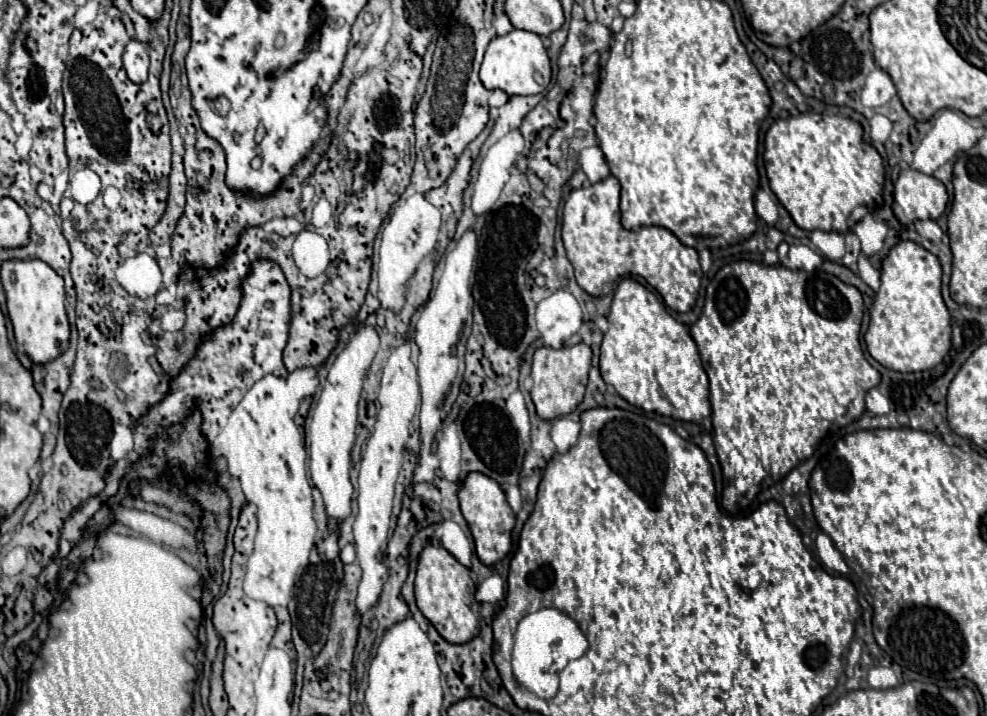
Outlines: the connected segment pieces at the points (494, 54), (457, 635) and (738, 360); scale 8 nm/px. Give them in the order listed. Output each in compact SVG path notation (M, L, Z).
M513 30L505 36L493 38L485 52L479 78L485 88L501 88L509 96L529 96L543 92L551 82L551 62L541 36L527 30Z
M425 546L417 564L415 598L421 614L449 644L465 644L479 634L479 606L475 602L475 582L471 570L457 564L441 546Z
M739 260L733 264L723 266L715 278L709 282L705 292L705 306L701 318L691 326L691 338L695 340L703 368L709 376L711 384L711 410L713 410L713 430L715 430L715 450L723 468L723 476L729 482L729 488L723 492L723 508L731 516L741 516L749 504L755 500L759 486L771 486L773 482L781 482L793 468L797 468L803 460L811 458L815 452L817 442L823 438L823 434L831 428L831 424L837 420L839 424L851 424L853 420L861 418L865 412L865 394L875 388L881 382L881 374L865 360L861 344L859 344L859 330L861 330L861 318L863 318L863 298L861 292L855 286L849 286L841 282L837 276L827 274L823 270L815 274L807 272L793 272L783 266L765 266L755 264L747 260Z

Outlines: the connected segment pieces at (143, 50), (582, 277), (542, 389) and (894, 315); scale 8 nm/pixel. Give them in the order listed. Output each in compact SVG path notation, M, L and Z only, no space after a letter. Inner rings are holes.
M131 40L125 46L123 54L123 66L127 70L127 76L135 82L141 84L147 80L147 68L149 68L149 46L139 40Z
M609 176L589 188L573 190L565 202L561 237L567 258L575 268L577 284L593 298L603 296L603 286L625 276L641 276L653 286L673 312L689 312L695 306L703 272L695 248L683 246L667 228L645 226L639 232L625 230L619 222L619 180Z
M575 344L569 348L537 348L533 356L533 368L531 368L531 378L533 378L533 388L531 388L531 398L535 402L537 414L541 420L555 420L557 416L571 414L585 396L587 388L587 374L591 368L591 348L587 344Z
M909 240L891 248L881 266L881 288L871 306L871 324L865 334L865 344L869 354L893 372L923 372L941 364L951 350L951 316L941 298L941 264L937 256Z

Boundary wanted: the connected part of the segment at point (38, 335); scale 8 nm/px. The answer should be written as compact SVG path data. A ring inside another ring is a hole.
M9 260L1 268L1 280L7 294L9 318L15 340L35 364L49 364L69 348L69 322L65 314L63 280L43 260Z

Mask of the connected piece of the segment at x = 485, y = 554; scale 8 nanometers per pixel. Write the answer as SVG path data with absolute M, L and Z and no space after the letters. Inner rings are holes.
M471 472L459 488L459 502L461 502L461 512L471 528L479 560L485 566L495 566L499 560L503 560L509 554L513 542L511 532L515 526L515 514L505 500L505 492L497 488L497 484L493 484L493 480L489 480L487 476Z

